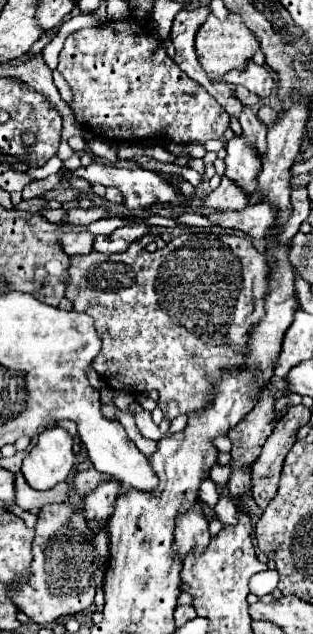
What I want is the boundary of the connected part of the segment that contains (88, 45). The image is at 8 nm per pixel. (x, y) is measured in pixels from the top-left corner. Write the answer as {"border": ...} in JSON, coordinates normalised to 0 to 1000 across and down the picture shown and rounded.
{"border":[[[415,28],[323,43],[265,43],[208,62],[188,87],[188,115],[233,144],[227,172],[240,188],[297,207],[323,207],[355,226],[431,226],[438,219],[482,219],[514,213],[559,226],[706,219],[732,200],[725,175],[597,115],[585,115],[527,84],[508,62],[495,62],[444,33]]]}

